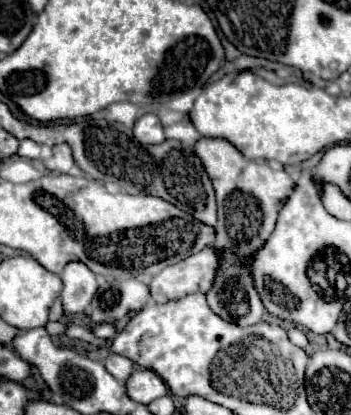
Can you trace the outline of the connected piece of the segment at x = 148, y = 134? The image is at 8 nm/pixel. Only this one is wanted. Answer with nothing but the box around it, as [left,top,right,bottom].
[134,113,164,145]

